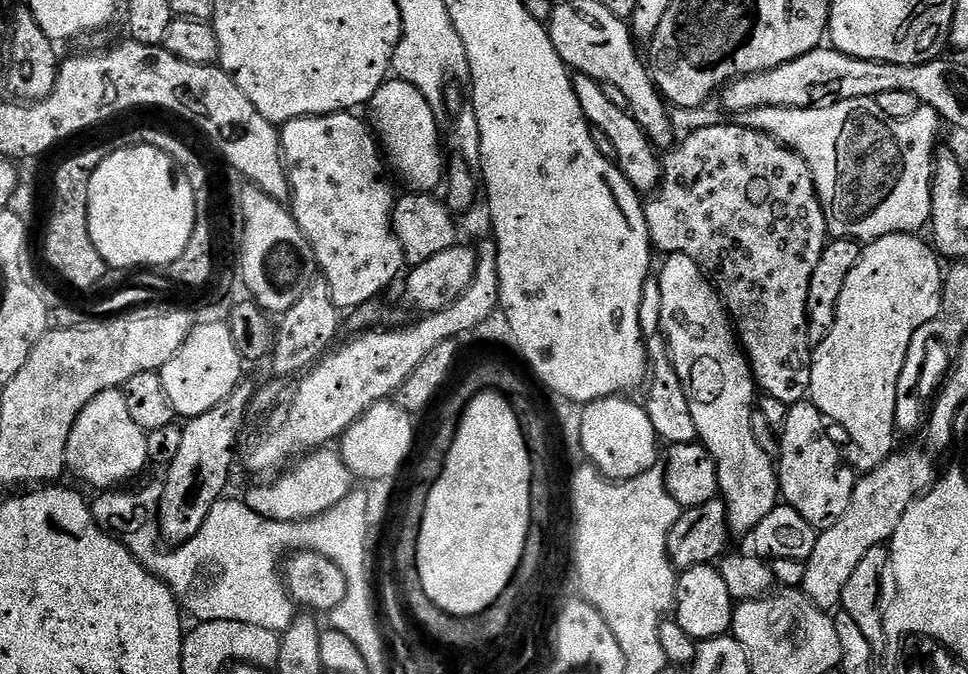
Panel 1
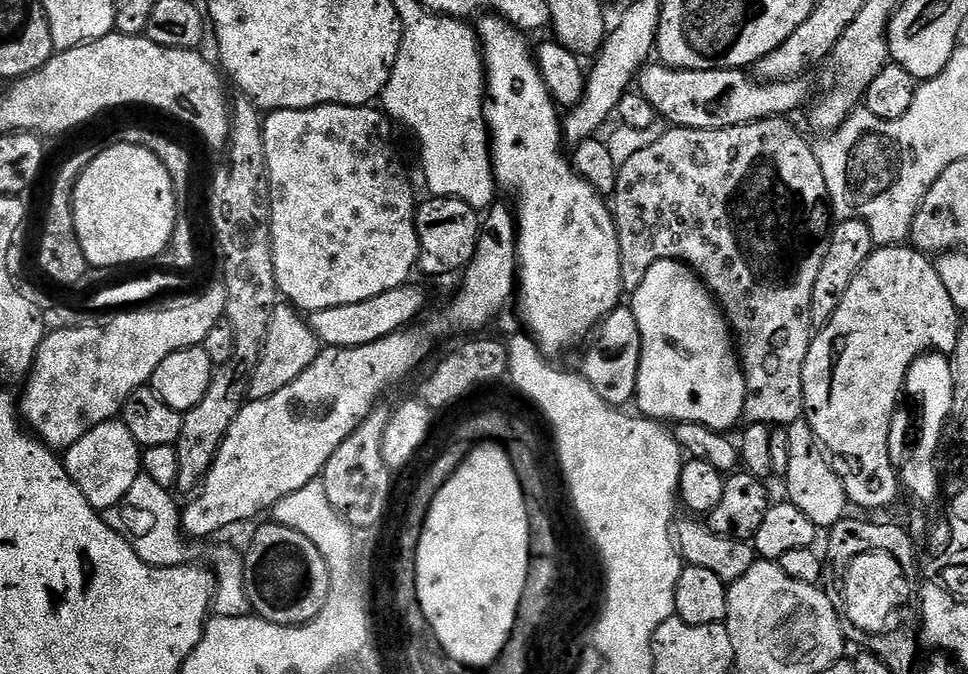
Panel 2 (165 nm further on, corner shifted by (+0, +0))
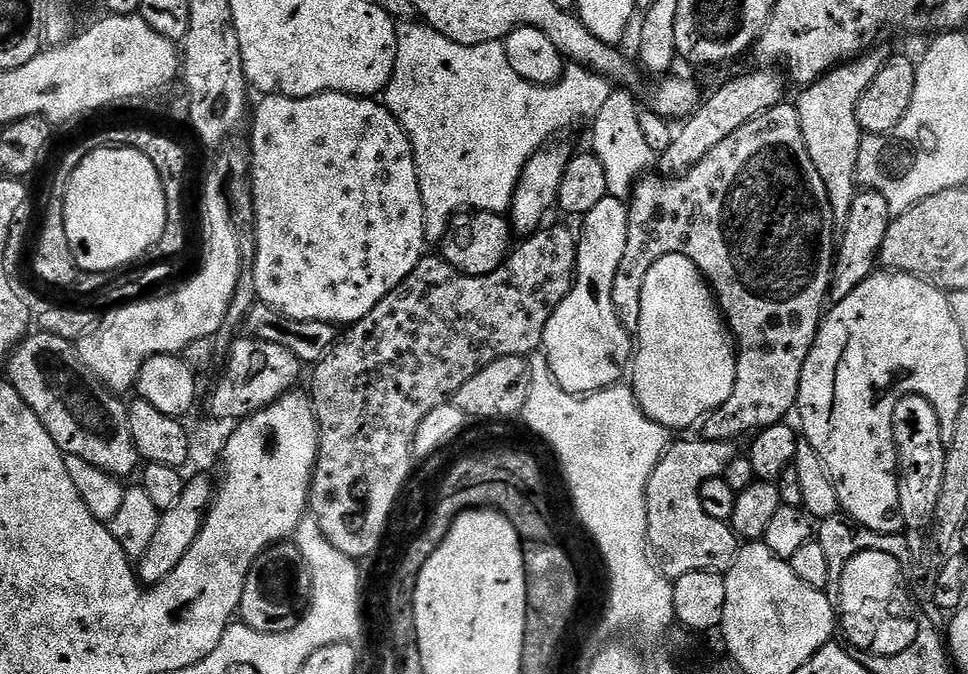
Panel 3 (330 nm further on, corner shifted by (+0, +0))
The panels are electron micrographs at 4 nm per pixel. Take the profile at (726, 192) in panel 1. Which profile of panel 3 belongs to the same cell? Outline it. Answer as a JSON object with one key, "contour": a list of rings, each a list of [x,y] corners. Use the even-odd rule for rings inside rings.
{"contour":[[[785,102],[774,106],[770,110],[766,110],[766,114],[758,114],[758,118],[754,118],[750,122],[746,122],[746,126],[741,126],[738,130],[734,130],[734,134],[730,134],[730,138],[725,138],[723,142],[718,142],[718,146],[714,146],[714,150],[710,150],[710,154],[706,154],[706,158],[702,158],[702,162],[698,162],[686,173],[676,174],[669,178],[664,174],[644,174],[636,182],[632,195],[627,201],[628,217],[630,218],[630,231],[626,234],[626,251],[622,253],[622,263],[618,265],[618,274],[614,274],[614,310],[618,314],[618,322],[622,322],[622,326],[626,326],[626,330],[636,334],[640,331],[640,323],[642,322],[642,286],[646,286],[646,274],[650,274],[650,266],[654,266],[654,262],[658,262],[658,258],[666,258],[670,254],[682,254],[686,258],[690,258],[690,262],[694,262],[694,266],[698,266],[698,270],[704,276],[705,280],[712,285],[712,291],[716,293],[716,303],[719,304],[721,312],[724,313],[725,321],[734,337],[736,346],[736,377],[734,378],[734,390],[730,390],[730,398],[726,398],[726,402],[722,402],[722,406],[718,406],[712,413],[704,417],[702,421],[703,439],[710,442],[736,442],[739,436],[745,438],[751,437],[757,432],[761,432],[766,426],[774,426],[775,424],[783,424],[789,419],[788,415],[793,415],[794,409],[797,407],[800,398],[800,383],[802,382],[802,370],[806,366],[806,358],[810,354],[810,350],[816,341],[816,332],[820,329],[820,321],[826,312],[826,303],[829,299],[828,288],[832,285],[832,265],[834,263],[834,232],[832,236],[832,227],[834,221],[832,218],[832,207],[830,206],[830,198],[826,198],[826,186],[822,186],[822,178],[818,174],[818,169],[814,166],[814,161],[810,158],[810,154],[806,154],[806,138],[802,138],[802,130],[800,129],[800,119],[798,118],[798,110],[795,103]]]}

